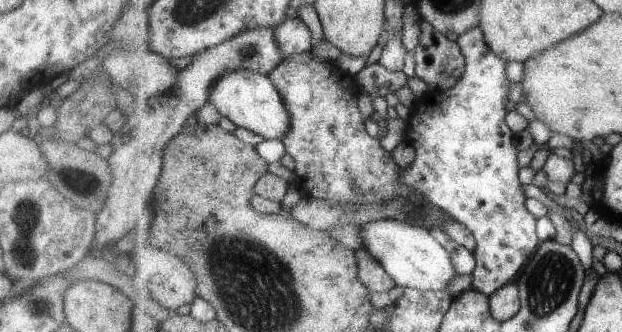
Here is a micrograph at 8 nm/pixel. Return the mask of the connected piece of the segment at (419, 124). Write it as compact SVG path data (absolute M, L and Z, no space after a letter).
M474 27L457 38L457 43L460 45L462 52L466 59L466 70L463 77L452 87L445 91L438 91L437 93L427 93L425 95L425 110L418 112L407 122L406 130L406 142L409 143L416 150L416 157L413 163L402 169L401 183L406 185L410 190L423 197L427 202L431 202L432 205L437 205L443 209L450 217L458 222L461 222L464 226L467 226L474 234L477 240L477 247L473 251L477 260L474 272L472 274L473 281L471 287L474 290L480 291L487 299L490 295L493 295L498 289L506 285L507 282L517 280L520 273L525 268L525 265L529 262L533 254L537 251L539 244L541 243L539 234L537 233L537 216L533 216L526 210L524 202L526 202L526 196L522 192L522 182L518 178L518 172L520 172L520 166L518 166L518 150L514 146L515 133L510 130L510 126L506 124L506 102L511 101L511 82L506 76L506 61L500 58L491 49L491 46L484 38L484 31L482 27Z

